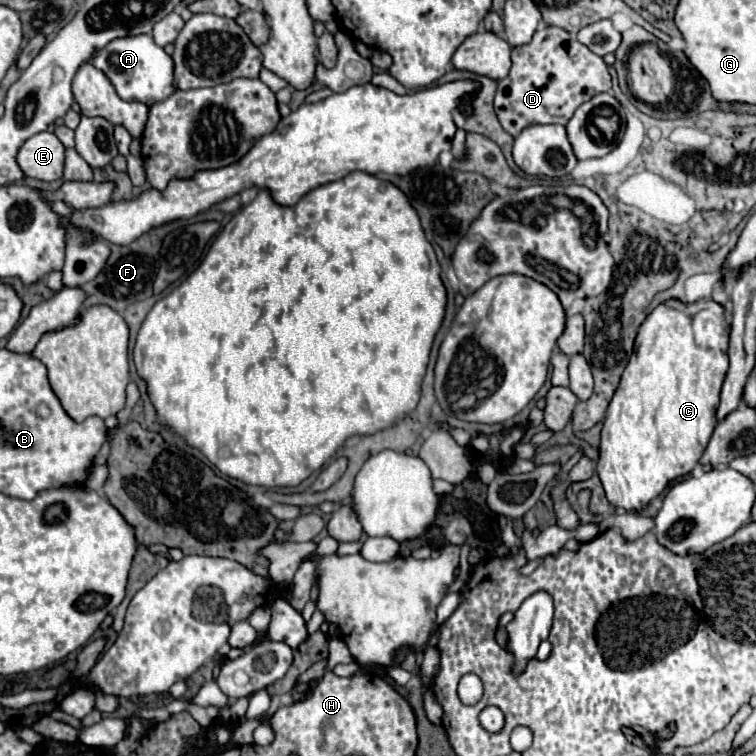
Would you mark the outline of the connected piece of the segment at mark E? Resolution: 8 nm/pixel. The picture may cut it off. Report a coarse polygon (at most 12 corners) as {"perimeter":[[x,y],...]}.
{"perimeter":[[38,132],[18,152],[24,174],[62,180],[66,148]]}

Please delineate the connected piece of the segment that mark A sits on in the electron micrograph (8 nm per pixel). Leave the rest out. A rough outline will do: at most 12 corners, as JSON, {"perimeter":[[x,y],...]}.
{"perimeter":[[148,34],[94,52],[118,96],[154,104],[174,92],[172,58]]}

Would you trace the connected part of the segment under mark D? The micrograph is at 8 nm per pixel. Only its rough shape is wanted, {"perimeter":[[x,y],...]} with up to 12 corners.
{"perimeter":[[558,26],[512,48],[494,108],[518,136],[610,92],[606,62]]}

